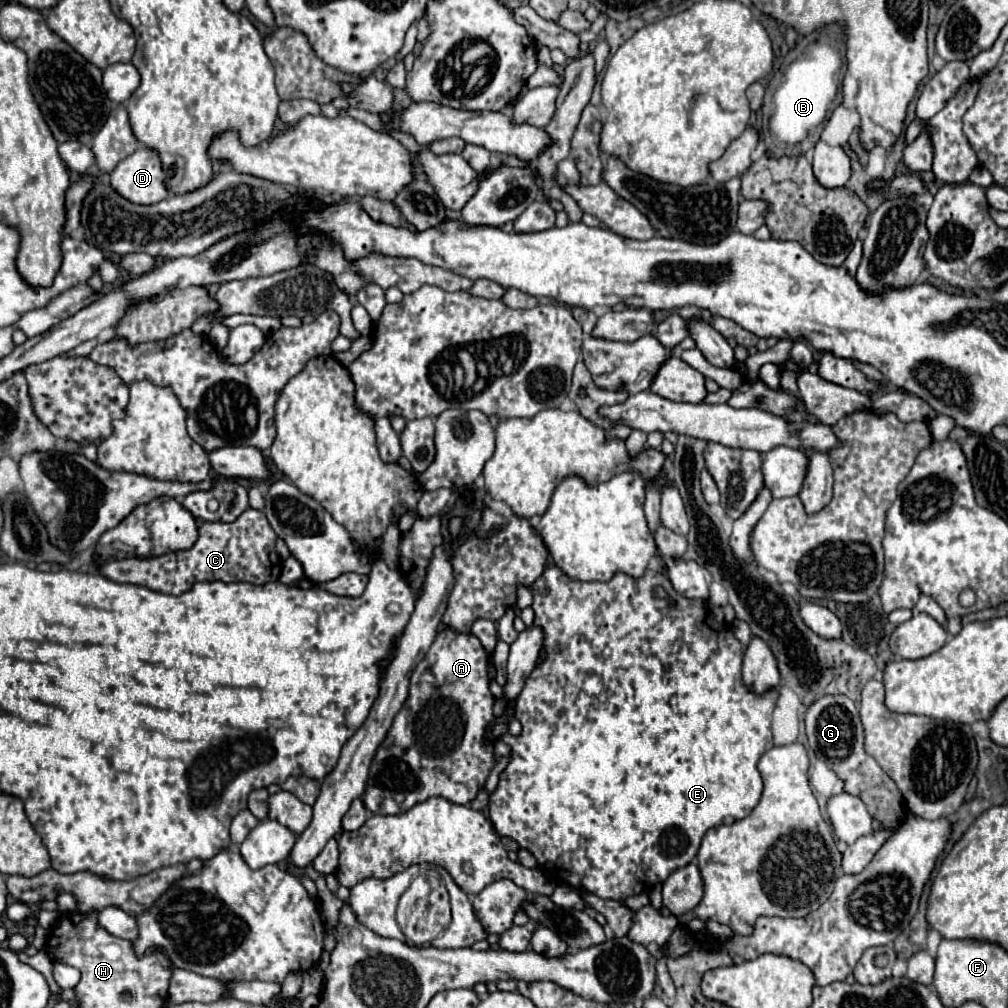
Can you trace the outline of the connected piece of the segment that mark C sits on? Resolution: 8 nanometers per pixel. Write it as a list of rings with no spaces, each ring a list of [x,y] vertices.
[[[246,509],[234,523],[202,523],[200,537],[192,549],[146,559],[126,557],[120,559],[120,567],[104,567],[96,563],[96,569],[110,581],[132,583],[166,595],[180,595],[196,581],[246,581],[252,585],[266,585],[280,577],[282,567],[282,559],[274,549],[274,539],[276,533],[266,515],[256,509]]]

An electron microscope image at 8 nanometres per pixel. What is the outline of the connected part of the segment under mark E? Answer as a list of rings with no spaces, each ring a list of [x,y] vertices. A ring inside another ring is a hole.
[[[548,567],[544,575],[532,585],[532,595],[532,609],[536,613],[534,625],[544,629],[546,659],[536,665],[516,699],[514,717],[522,723],[522,735],[504,737],[504,741],[512,747],[512,761],[500,775],[498,789],[490,795],[490,819],[502,837],[512,837],[522,849],[528,849],[536,857],[538,869],[552,881],[564,881],[572,887],[586,889],[602,899],[622,899],[628,895],[638,895],[650,889],[654,883],[664,881],[678,867],[686,867],[690,861],[694,861],[700,849],[700,841],[708,829],[740,821],[758,805],[764,785],[756,765],[760,757],[774,747],[770,723],[772,711],[778,701],[778,691],[774,687],[758,695],[744,685],[742,643],[734,637],[732,629],[726,625],[718,625],[704,607],[704,601],[694,601],[678,595],[664,575],[646,571],[642,579],[632,579],[626,573],[616,573],[608,583],[584,583],[570,579],[558,567]],[[656,587],[662,587],[668,597],[656,597]]]

